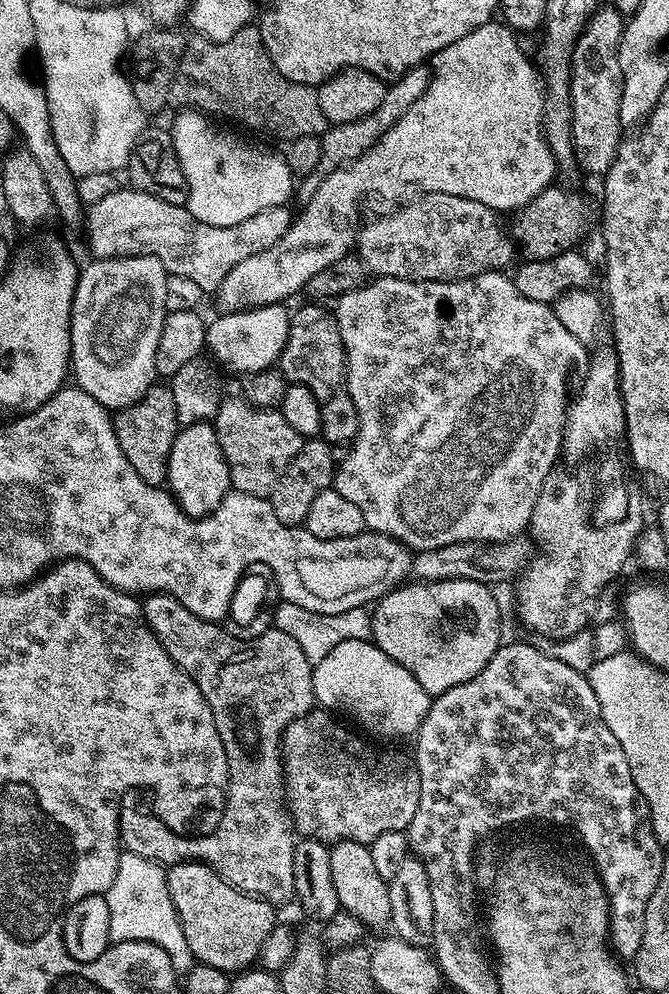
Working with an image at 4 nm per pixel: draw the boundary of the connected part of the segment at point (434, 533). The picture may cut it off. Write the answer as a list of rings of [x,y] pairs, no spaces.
[[[503,271],[483,272],[477,276],[471,276],[465,280],[403,280],[402,278],[390,278],[389,276],[378,276],[369,279],[358,290],[350,290],[350,294],[342,294],[334,304],[336,313],[336,321],[338,322],[338,330],[342,330],[342,342],[344,343],[344,353],[346,354],[346,362],[348,363],[348,389],[350,390],[350,398],[354,398],[354,410],[358,410],[358,434],[354,437],[348,452],[339,461],[336,475],[334,477],[334,486],[338,490],[338,494],[342,494],[342,498],[347,498],[350,502],[354,502],[354,506],[358,506],[358,510],[362,510],[364,515],[365,529],[373,532],[381,532],[390,538],[400,540],[407,548],[416,552],[422,550],[434,550],[438,546],[450,546],[454,542],[478,542],[479,544],[501,544],[507,540],[512,540],[515,536],[521,535],[531,525],[532,515],[534,514],[534,502],[538,502],[538,494],[542,494],[542,482],[546,482],[546,478],[557,467],[556,459],[561,459],[562,445],[564,442],[564,423],[568,417],[568,406],[570,403],[570,388],[568,392],[568,371],[572,368],[572,363],[576,360],[576,355],[582,352],[580,345],[574,338],[574,334],[570,334],[570,330],[566,330],[566,326],[562,326],[562,322],[558,322],[558,318],[554,314],[554,310],[549,305],[542,302],[534,302],[530,298],[526,298],[516,288],[515,279],[511,275],[505,274]]]

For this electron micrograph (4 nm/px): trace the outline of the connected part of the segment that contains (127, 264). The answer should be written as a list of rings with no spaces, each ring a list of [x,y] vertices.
[[[153,256],[93,259],[79,269],[72,303],[71,375],[90,398],[109,410],[130,408],[157,379],[154,353],[165,318],[169,272]]]

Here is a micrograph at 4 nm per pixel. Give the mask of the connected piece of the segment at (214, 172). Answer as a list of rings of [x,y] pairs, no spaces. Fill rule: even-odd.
[[[180,110],[176,121],[170,125],[174,150],[178,154],[178,162],[182,166],[182,174],[186,174],[188,187],[188,213],[210,226],[238,226],[238,222],[246,222],[246,218],[254,218],[254,214],[262,214],[262,210],[283,208],[294,196],[294,177],[286,158],[279,152],[267,152],[264,148],[255,148],[247,144],[240,136],[219,128],[205,113],[199,110]]]

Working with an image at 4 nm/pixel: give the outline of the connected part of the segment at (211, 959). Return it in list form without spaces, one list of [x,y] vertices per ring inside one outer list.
[[[198,860],[173,864],[167,873],[166,886],[182,922],[182,934],[186,934],[186,946],[190,946],[193,961],[229,974],[251,969],[260,959],[262,942],[266,942],[270,930],[278,923],[277,909],[257,896],[238,891],[216,875],[209,864]]]

